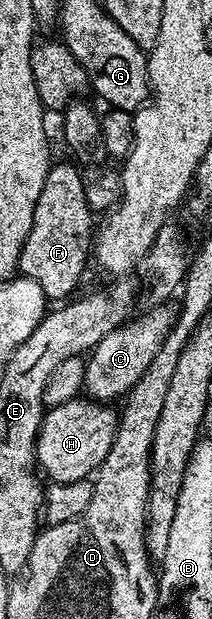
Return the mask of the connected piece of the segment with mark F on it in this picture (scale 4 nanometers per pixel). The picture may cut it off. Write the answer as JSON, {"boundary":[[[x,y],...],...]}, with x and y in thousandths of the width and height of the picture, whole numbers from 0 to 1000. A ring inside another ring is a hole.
{"boundary":[[[335,260],[264,262],[241,268],[212,286],[212,305],[193,305],[193,318],[175,318],[156,370],[137,370],[137,383],[90,417],[90,438],[175,454],[241,486],[297,486],[358,475],[354,462],[387,454],[410,418],[420,425],[439,412],[453,349],[410,328],[401,289],[373,284],[373,278],[377,271]]]}

